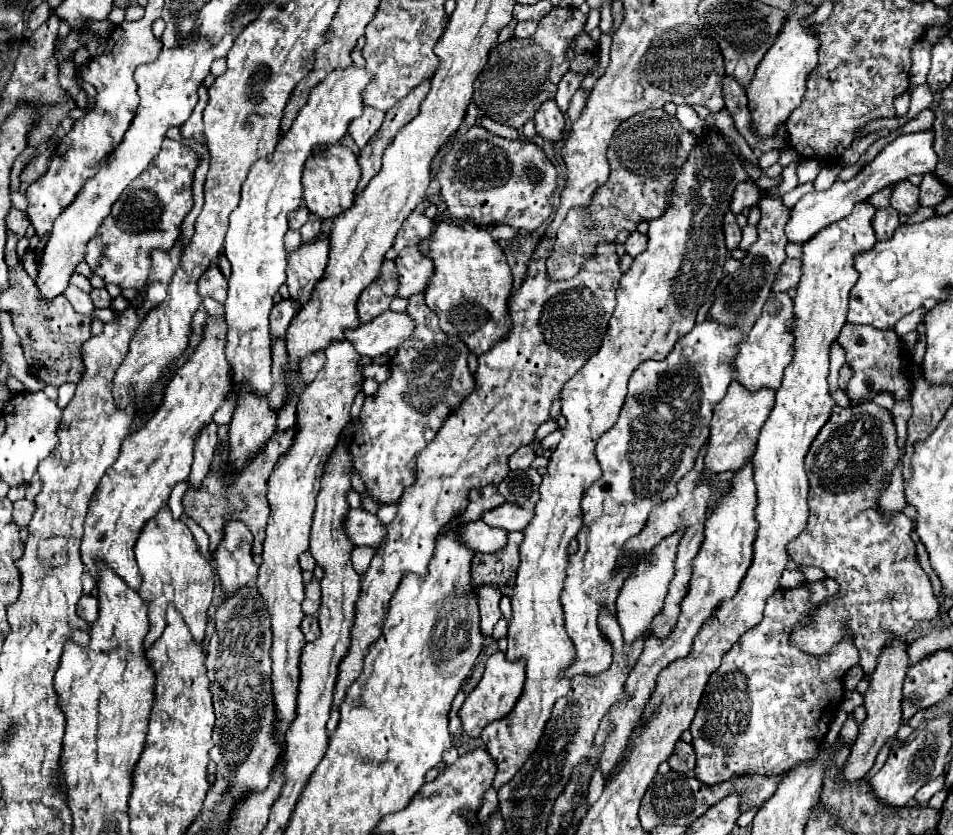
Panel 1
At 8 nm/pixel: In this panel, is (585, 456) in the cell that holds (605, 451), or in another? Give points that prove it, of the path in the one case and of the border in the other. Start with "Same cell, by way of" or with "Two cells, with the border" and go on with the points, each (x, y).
Two cells, with the border (594, 483), (602, 475), (600, 463), (598, 458), (596, 458), (598, 440), (600, 440), (604, 432), (607, 432), (614, 425)

